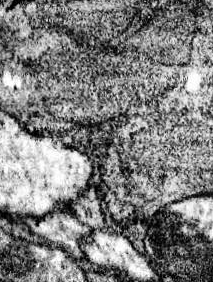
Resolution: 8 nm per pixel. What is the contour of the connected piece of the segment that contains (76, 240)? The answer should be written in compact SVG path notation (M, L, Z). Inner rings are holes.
M52 211L42 219L26 217L24 223L30 227L32 233L36 233L42 241L62 247L68 255L82 261L82 239L90 235L90 227L80 223L72 211Z

